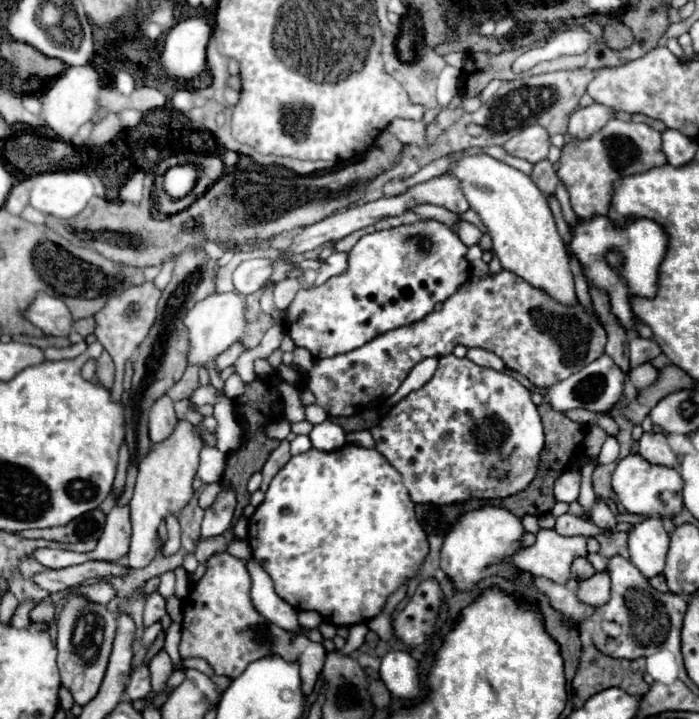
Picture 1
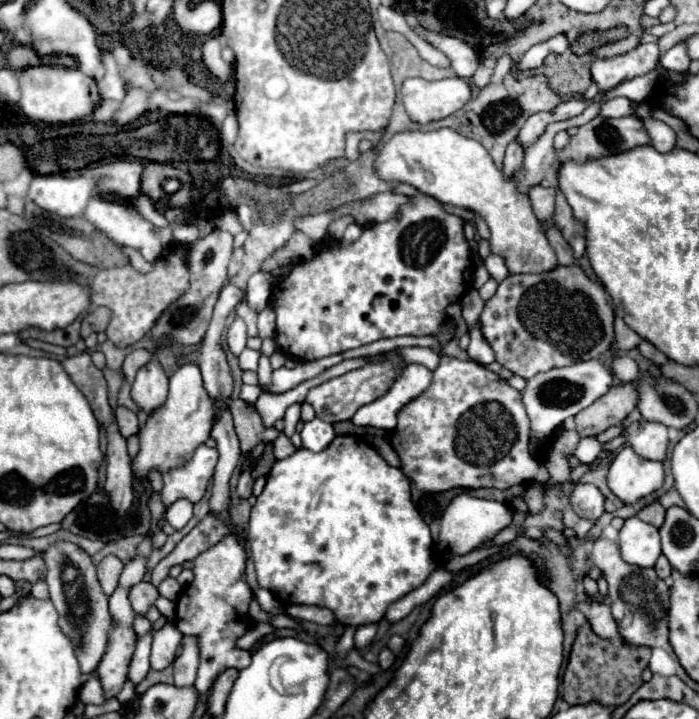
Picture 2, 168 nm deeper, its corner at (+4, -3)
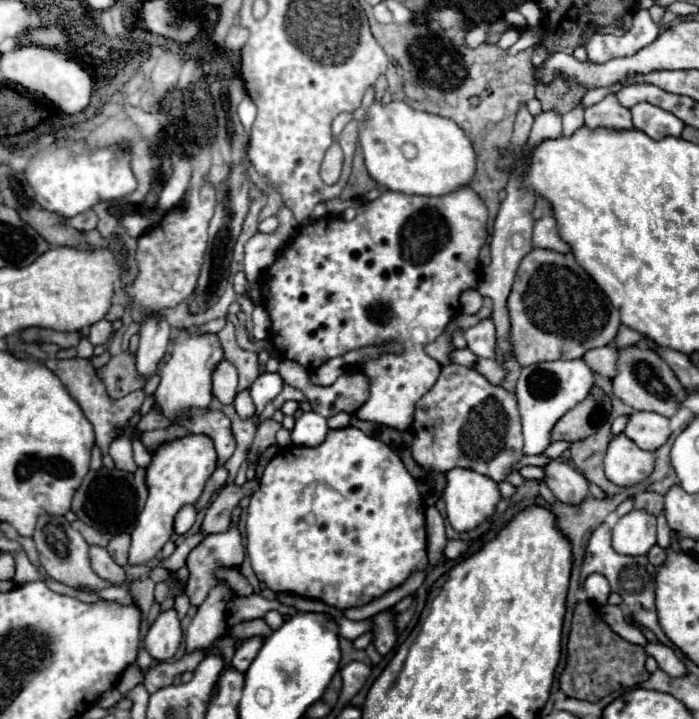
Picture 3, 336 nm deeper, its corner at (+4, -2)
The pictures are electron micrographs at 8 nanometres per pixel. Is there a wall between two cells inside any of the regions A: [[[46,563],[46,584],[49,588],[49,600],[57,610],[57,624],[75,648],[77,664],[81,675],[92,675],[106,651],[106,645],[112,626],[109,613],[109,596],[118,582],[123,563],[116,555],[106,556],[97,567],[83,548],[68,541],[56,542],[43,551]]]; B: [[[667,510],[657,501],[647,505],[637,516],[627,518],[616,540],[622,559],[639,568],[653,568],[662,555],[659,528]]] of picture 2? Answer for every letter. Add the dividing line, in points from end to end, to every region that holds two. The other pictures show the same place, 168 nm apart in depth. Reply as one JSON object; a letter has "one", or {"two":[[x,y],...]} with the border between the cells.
{"A":{"two":[[97,567],[96,577],[100,589],[108,597]]},"B":{"two":[[636,517],[651,523],[658,529]]}}

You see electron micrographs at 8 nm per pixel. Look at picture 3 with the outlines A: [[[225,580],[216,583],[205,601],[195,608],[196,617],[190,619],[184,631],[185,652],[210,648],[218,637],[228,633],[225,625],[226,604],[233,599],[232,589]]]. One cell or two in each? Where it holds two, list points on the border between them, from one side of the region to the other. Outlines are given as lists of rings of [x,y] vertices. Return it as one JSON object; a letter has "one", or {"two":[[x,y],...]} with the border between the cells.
{"A":"one"}

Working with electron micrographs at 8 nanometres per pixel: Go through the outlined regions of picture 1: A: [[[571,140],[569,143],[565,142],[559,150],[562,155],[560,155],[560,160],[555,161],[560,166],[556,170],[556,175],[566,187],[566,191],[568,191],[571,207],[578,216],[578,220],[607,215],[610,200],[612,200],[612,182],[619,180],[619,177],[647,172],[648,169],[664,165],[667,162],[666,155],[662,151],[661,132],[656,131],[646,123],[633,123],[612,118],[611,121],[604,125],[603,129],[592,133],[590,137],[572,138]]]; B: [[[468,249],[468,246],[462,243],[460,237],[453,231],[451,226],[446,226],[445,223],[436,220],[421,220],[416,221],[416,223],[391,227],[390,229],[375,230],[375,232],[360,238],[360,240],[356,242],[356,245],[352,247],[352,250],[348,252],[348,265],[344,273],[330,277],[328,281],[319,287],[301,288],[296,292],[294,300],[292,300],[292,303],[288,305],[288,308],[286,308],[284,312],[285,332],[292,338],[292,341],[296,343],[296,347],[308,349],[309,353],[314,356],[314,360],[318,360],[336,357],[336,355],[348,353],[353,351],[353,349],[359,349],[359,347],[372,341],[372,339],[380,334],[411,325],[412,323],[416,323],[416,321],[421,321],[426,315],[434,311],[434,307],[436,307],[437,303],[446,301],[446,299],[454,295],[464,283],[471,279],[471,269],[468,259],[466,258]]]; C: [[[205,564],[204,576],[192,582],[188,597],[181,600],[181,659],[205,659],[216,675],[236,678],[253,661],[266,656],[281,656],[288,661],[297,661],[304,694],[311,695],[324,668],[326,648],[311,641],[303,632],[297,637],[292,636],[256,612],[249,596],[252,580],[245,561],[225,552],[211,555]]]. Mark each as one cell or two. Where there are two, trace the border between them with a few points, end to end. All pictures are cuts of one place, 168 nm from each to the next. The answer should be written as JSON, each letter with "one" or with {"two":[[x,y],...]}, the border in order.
{"A":"one","B":"one","C":"one"}

